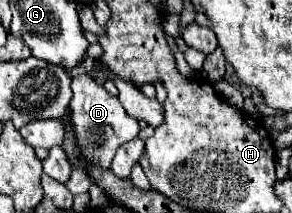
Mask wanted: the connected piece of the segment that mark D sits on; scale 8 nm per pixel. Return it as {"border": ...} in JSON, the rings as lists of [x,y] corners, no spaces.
{"border":[[[83,74],[79,78],[73,78],[71,88],[73,88],[71,126],[73,126],[73,132],[77,136],[79,152],[83,154],[83,158],[85,158],[87,164],[97,164],[97,166],[109,168],[117,146],[121,146],[121,144],[137,138],[137,134],[139,134],[139,122],[135,118],[131,118],[123,110],[121,102],[115,96],[111,96],[101,84],[93,82],[91,76]]]}

